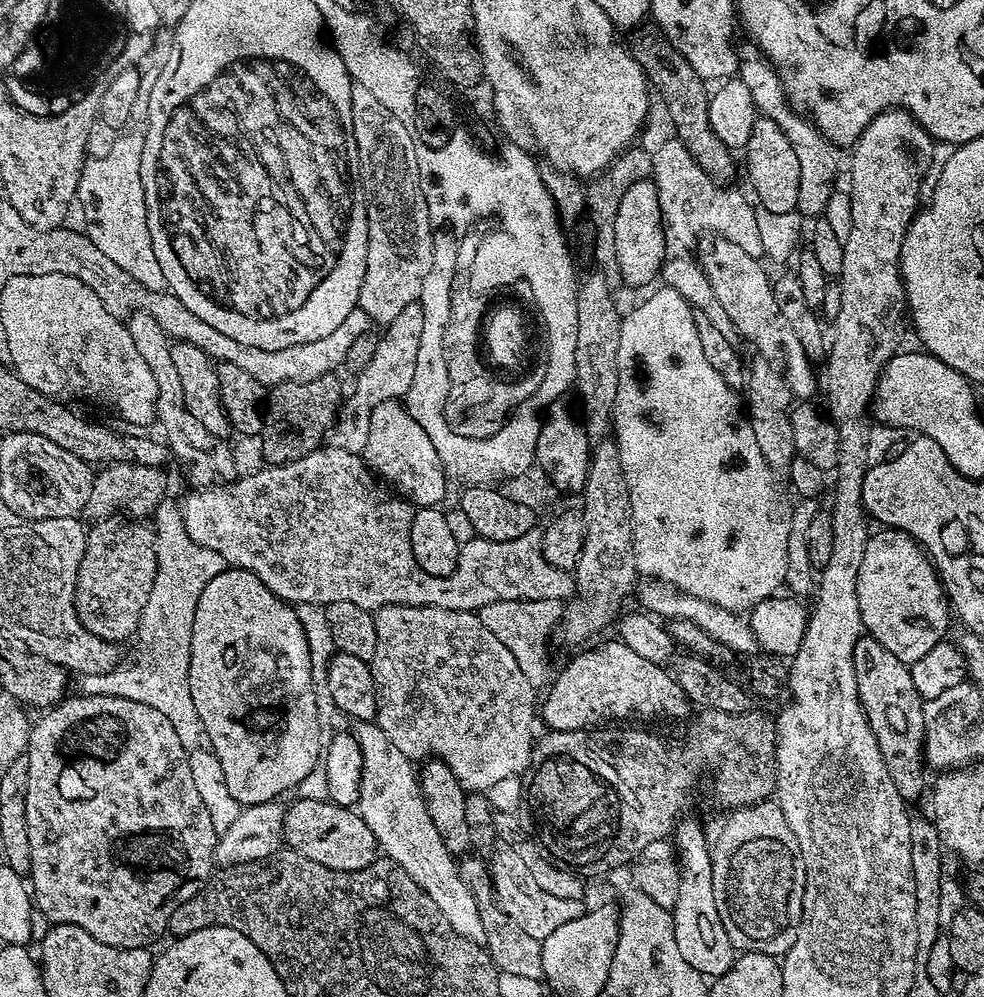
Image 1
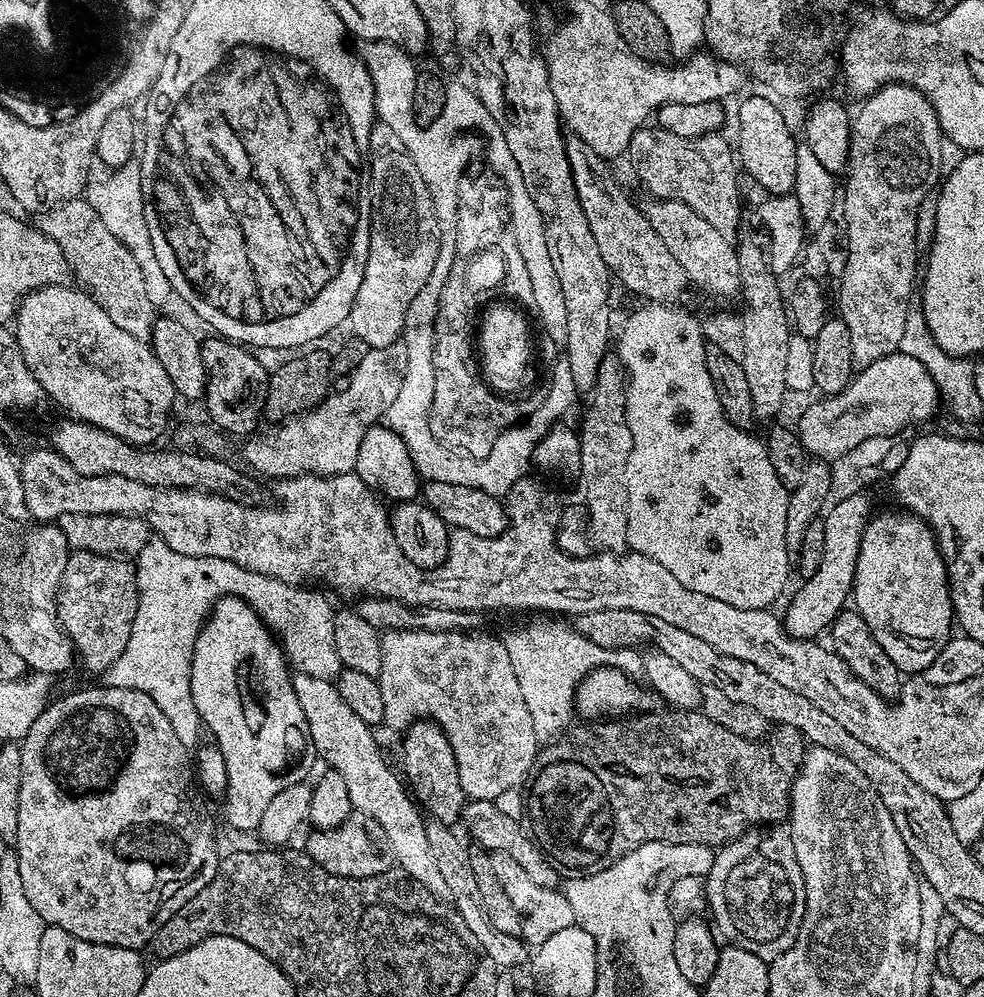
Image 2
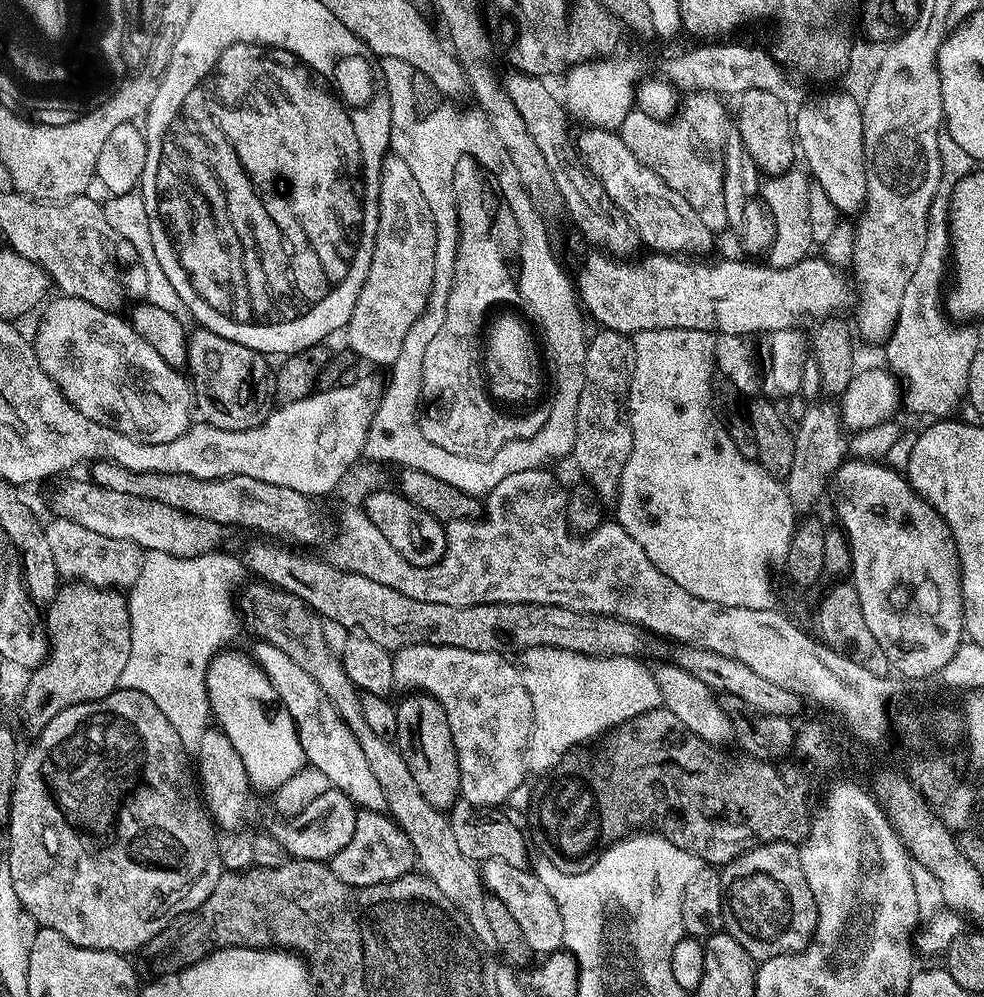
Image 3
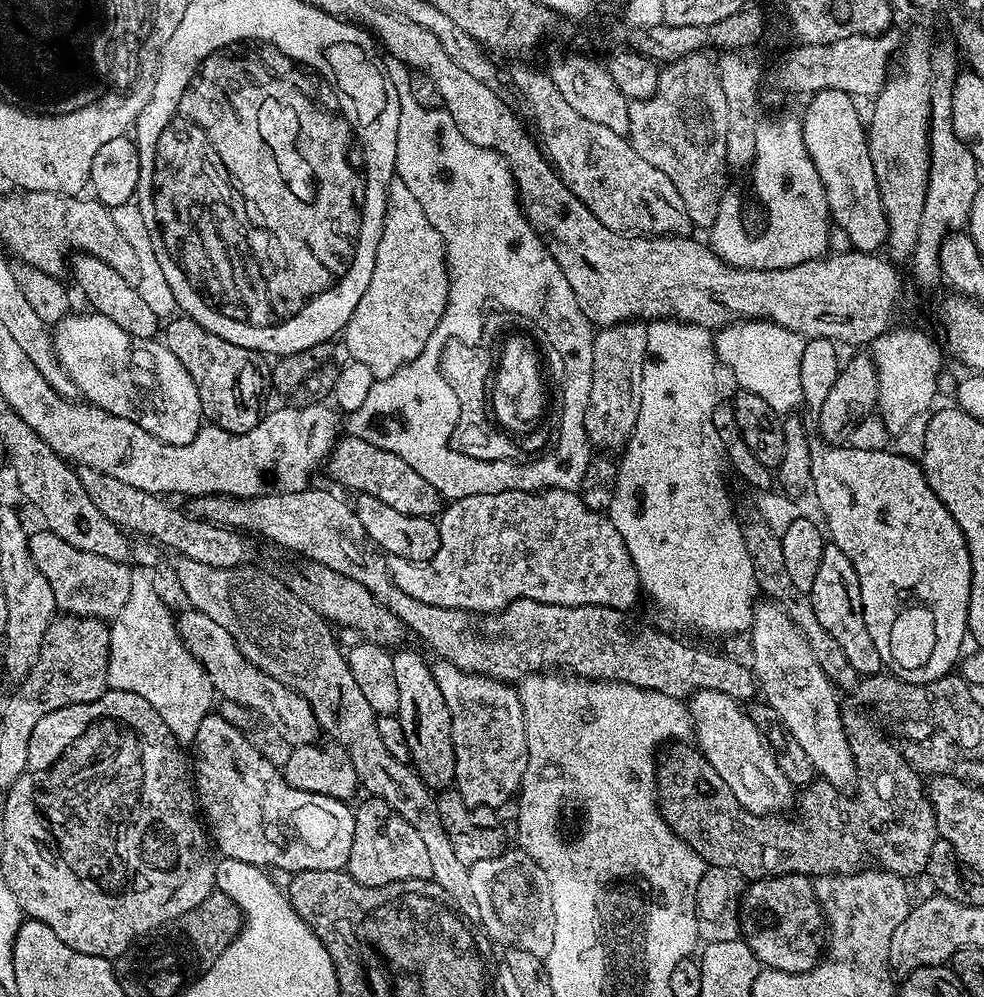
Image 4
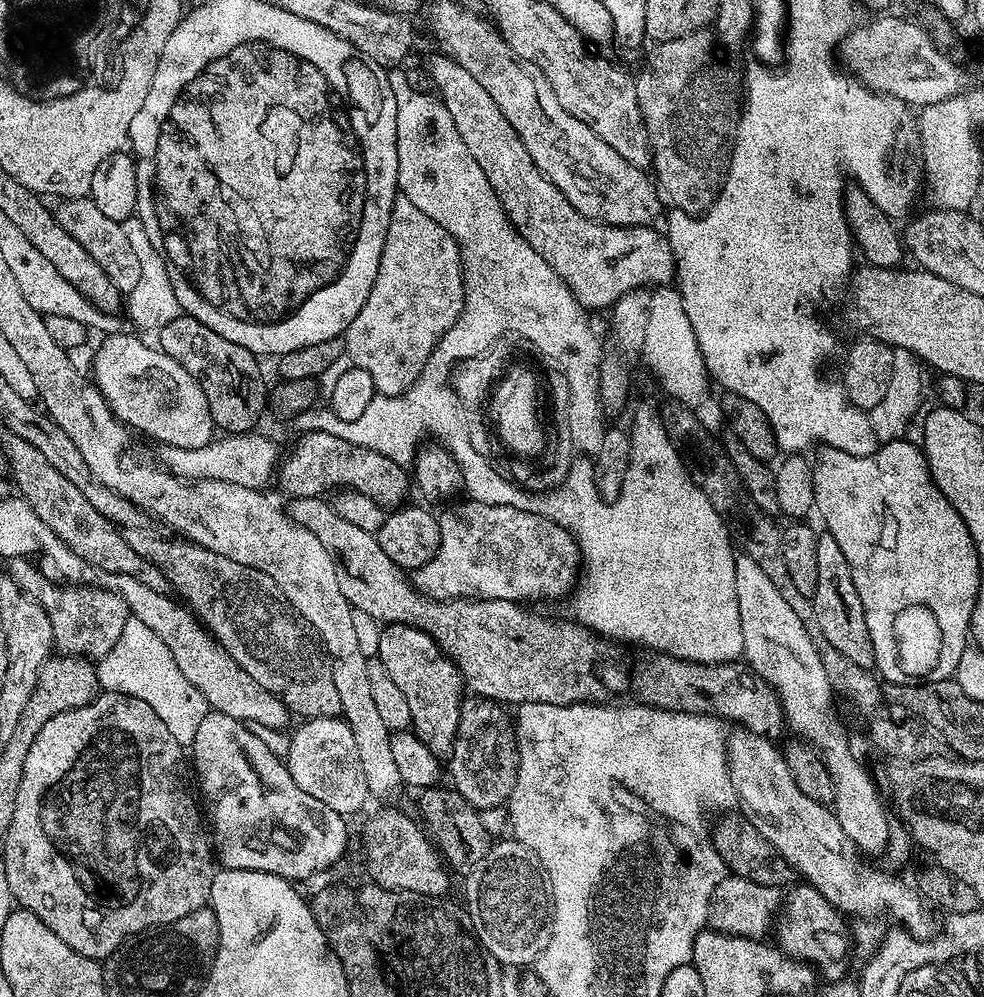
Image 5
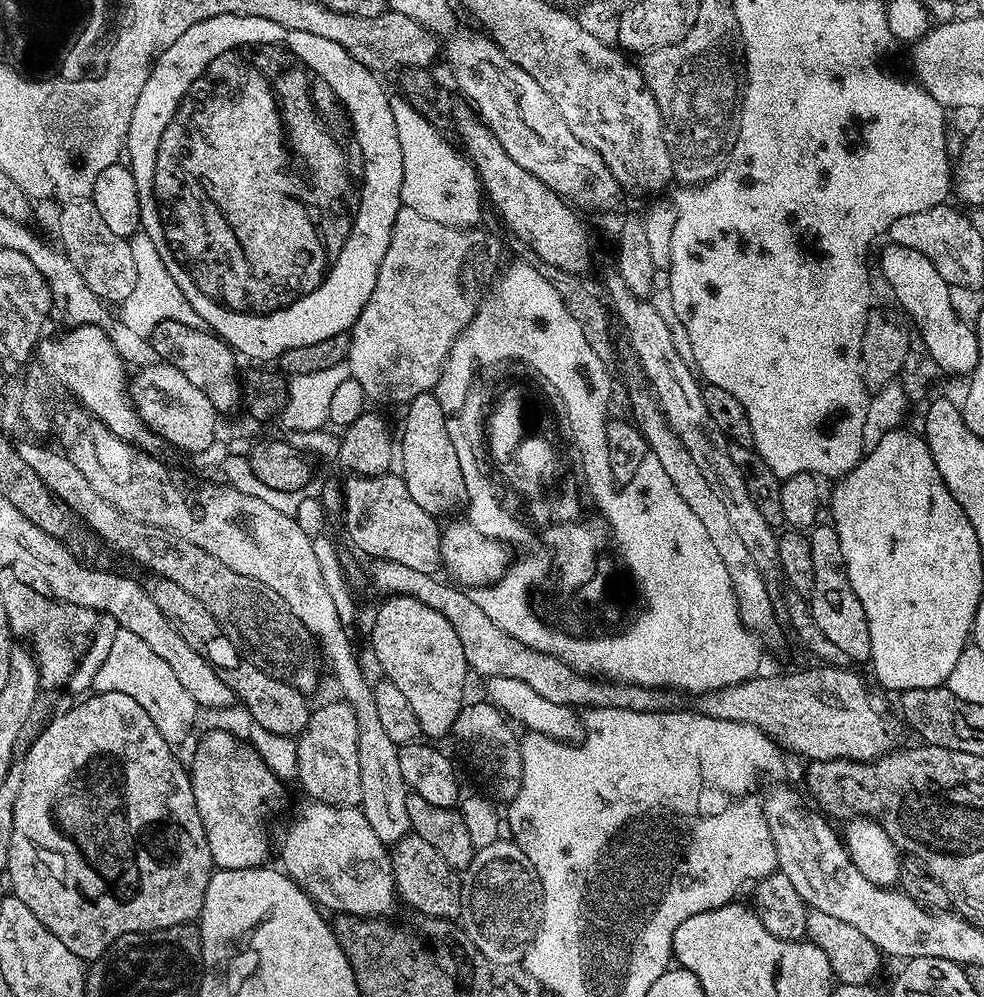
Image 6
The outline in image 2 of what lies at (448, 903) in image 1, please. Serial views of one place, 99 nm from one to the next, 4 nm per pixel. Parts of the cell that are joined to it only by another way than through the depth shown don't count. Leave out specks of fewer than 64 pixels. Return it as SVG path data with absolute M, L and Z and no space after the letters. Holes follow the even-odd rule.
M296 672L292 677L292 685L294 694L298 694L298 702L302 702L302 710L310 726L313 749L318 753L319 759L321 756L328 763L327 767L331 771L342 774L346 790L350 790L353 809L374 818L378 826L386 830L386 838L390 838L392 854L399 871L407 872L433 896L447 897L448 887L446 882L442 882L442 874L438 874L434 854L430 854L430 842L426 842L425 817L397 769L395 772L388 765L388 760L372 733L375 731L366 722L362 722L362 718L358 718L358 714L354 714L346 702L342 702L342 694L338 694L333 681L310 678L310 674Z

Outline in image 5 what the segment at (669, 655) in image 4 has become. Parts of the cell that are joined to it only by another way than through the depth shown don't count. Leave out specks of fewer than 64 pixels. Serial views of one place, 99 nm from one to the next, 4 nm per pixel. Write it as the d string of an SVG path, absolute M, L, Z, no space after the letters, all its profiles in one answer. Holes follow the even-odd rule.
M318 496L295 498L291 501L292 508L290 507L290 515L294 522L306 526L306 530L310 530L310 534L314 534L318 538L318 542L322 542L322 546L326 546L326 550L332 555L332 559L336 561L338 586L342 586L342 594L346 594L346 598L351 602L353 609L355 609L361 617L369 616L372 620L381 620L381 625L384 626L390 624L405 624L406 626L414 626L426 634L430 634L430 638L434 638L436 645L456 663L456 668L460 671L460 675L464 677L464 682L469 693L477 696L485 696L486 699L495 700L497 704L503 704L505 706L515 706L518 704L525 704L526 702L546 702L547 704L607 704L609 702L619 701L621 698L635 698L639 703L648 704L652 708L661 708L667 712L714 716L724 722L729 722L728 720L737 720L737 722L740 723L737 725L739 725L741 729L767 738L776 738L776 735L778 735L780 731L785 731L786 721L778 694L758 673L753 672L752 669L748 667L747 663L695 664L689 660L679 660L673 656L668 656L664 652L633 650L623 643L613 642L593 632L591 628L580 627L572 622L569 622L569 624L551 624L550 621L543 620L542 617L535 616L532 612L527 612L527 610L524 609L526 607L521 606L514 600L435 600L433 596L425 596L423 592L419 592L416 589L416 585L412 583L409 573L405 571L405 569L399 568L390 558L390 554L386 554L386 550L382 550L382 546L376 541L375 535L373 535L371 531L367 532L366 529L359 528L354 521L347 520L344 516L339 516L326 501L327 499Z

